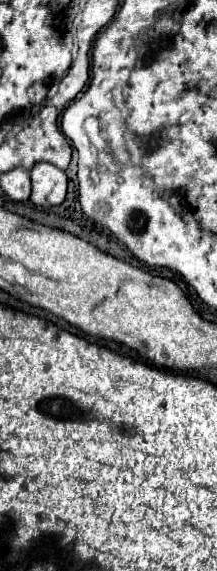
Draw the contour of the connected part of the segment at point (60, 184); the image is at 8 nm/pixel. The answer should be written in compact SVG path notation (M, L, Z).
M37 162L31 168L31 202L41 208L59 206L65 200L67 194L67 174L53 164Z

